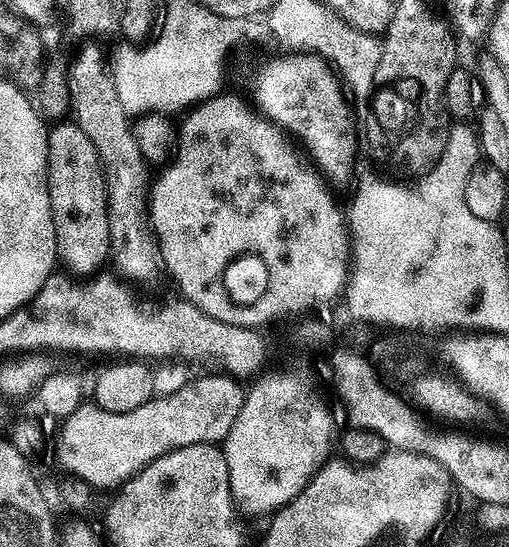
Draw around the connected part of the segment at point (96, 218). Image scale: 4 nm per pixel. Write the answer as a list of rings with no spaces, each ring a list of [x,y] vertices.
[[[67,122],[55,123],[53,127],[49,129],[50,137],[48,138],[48,166],[46,167],[46,185],[48,186],[48,194],[50,195],[50,218],[52,226],[54,227],[54,254],[57,263],[61,265],[61,267],[63,264],[63,266],[67,268],[65,271],[69,273],[71,277],[90,278],[93,277],[95,273],[99,271],[99,269],[101,269],[98,267],[100,267],[102,263],[104,265],[107,263],[109,255],[110,235],[108,234],[108,224],[106,218],[105,190],[102,186],[102,172],[98,162],[96,148],[92,146],[86,135],[84,135],[84,131],[80,130],[80,126],[78,124],[75,122],[69,122],[69,124],[66,123]]]

